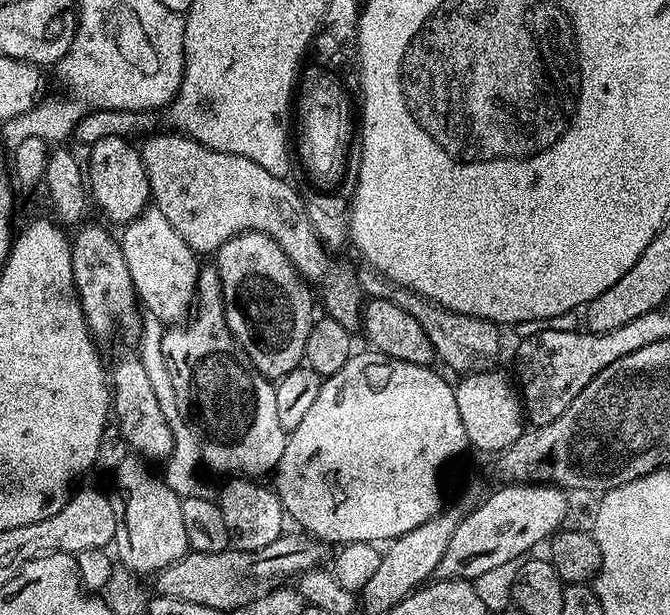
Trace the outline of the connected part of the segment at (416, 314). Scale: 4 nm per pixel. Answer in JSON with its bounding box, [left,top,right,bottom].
[360,270,501,374]

